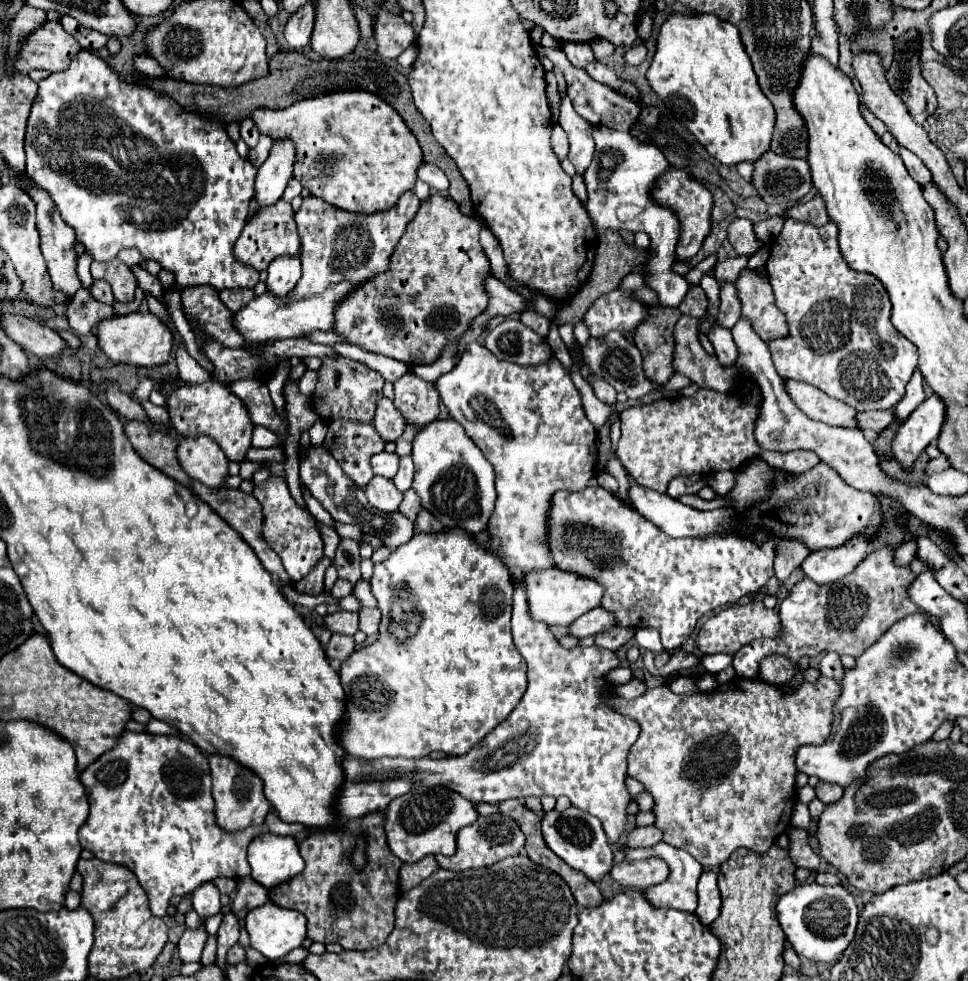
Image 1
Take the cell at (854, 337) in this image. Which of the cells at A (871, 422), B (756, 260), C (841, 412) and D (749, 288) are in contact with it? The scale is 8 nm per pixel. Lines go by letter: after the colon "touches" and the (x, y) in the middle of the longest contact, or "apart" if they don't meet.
A: touches (876, 410)
B: touches (768, 257)
C: touches (824, 393)
D: touches (781, 311)

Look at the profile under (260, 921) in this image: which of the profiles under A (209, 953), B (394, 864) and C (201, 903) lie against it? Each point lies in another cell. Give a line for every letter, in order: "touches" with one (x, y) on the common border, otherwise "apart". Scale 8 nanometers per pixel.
A: apart
B: touches (293, 909)
C: apart

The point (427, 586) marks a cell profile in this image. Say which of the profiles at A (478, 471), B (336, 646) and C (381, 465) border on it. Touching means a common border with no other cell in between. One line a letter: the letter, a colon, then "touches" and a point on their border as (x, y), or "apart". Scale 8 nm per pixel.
A: touches (460, 527)
B: touches (350, 655)
C: apart

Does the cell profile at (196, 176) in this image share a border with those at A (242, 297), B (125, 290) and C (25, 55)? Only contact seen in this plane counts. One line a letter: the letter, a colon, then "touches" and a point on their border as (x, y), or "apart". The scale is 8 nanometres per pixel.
A: touches (236, 287)
B: touches (104, 260)
C: touches (69, 63)

